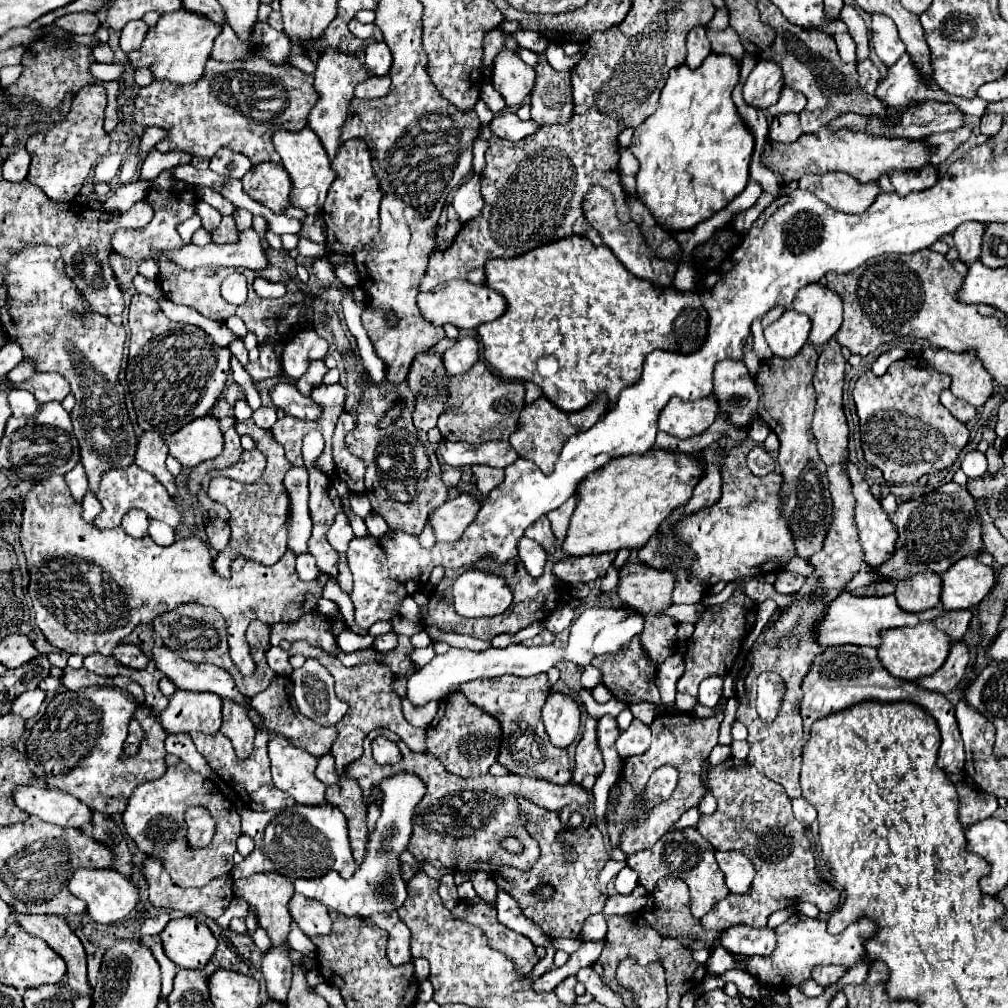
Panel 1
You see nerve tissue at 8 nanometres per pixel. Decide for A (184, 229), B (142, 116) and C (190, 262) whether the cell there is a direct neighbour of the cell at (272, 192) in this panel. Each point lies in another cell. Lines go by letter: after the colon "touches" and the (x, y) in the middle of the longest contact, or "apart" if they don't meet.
A: apart
B: touches (268, 161)
C: apart

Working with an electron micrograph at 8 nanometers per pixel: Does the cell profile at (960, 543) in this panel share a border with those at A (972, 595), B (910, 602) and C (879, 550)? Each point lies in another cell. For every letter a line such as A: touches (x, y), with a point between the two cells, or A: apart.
A: touches (958, 560)
B: touches (918, 573)
C: touches (895, 542)

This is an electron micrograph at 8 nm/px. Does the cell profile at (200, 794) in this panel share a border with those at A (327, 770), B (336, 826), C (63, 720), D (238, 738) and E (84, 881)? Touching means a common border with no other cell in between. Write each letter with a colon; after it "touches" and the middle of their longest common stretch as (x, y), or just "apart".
A: apart
B: touches (240, 820)
C: touches (139, 785)
D: apart
E: apart

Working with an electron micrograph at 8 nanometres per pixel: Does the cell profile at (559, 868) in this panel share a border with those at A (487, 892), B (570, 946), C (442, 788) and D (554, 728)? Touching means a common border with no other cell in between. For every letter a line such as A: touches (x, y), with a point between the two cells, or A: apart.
A: touches (494, 881)
B: touches (565, 938)
C: touches (528, 833)
D: apart

